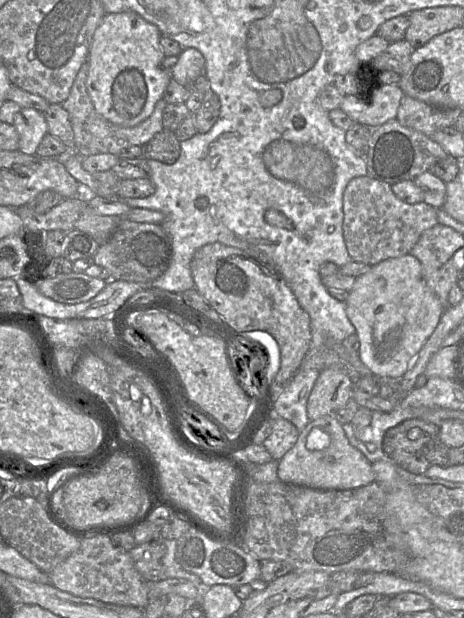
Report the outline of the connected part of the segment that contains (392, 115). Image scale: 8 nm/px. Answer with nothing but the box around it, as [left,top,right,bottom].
[340,84,404,128]

